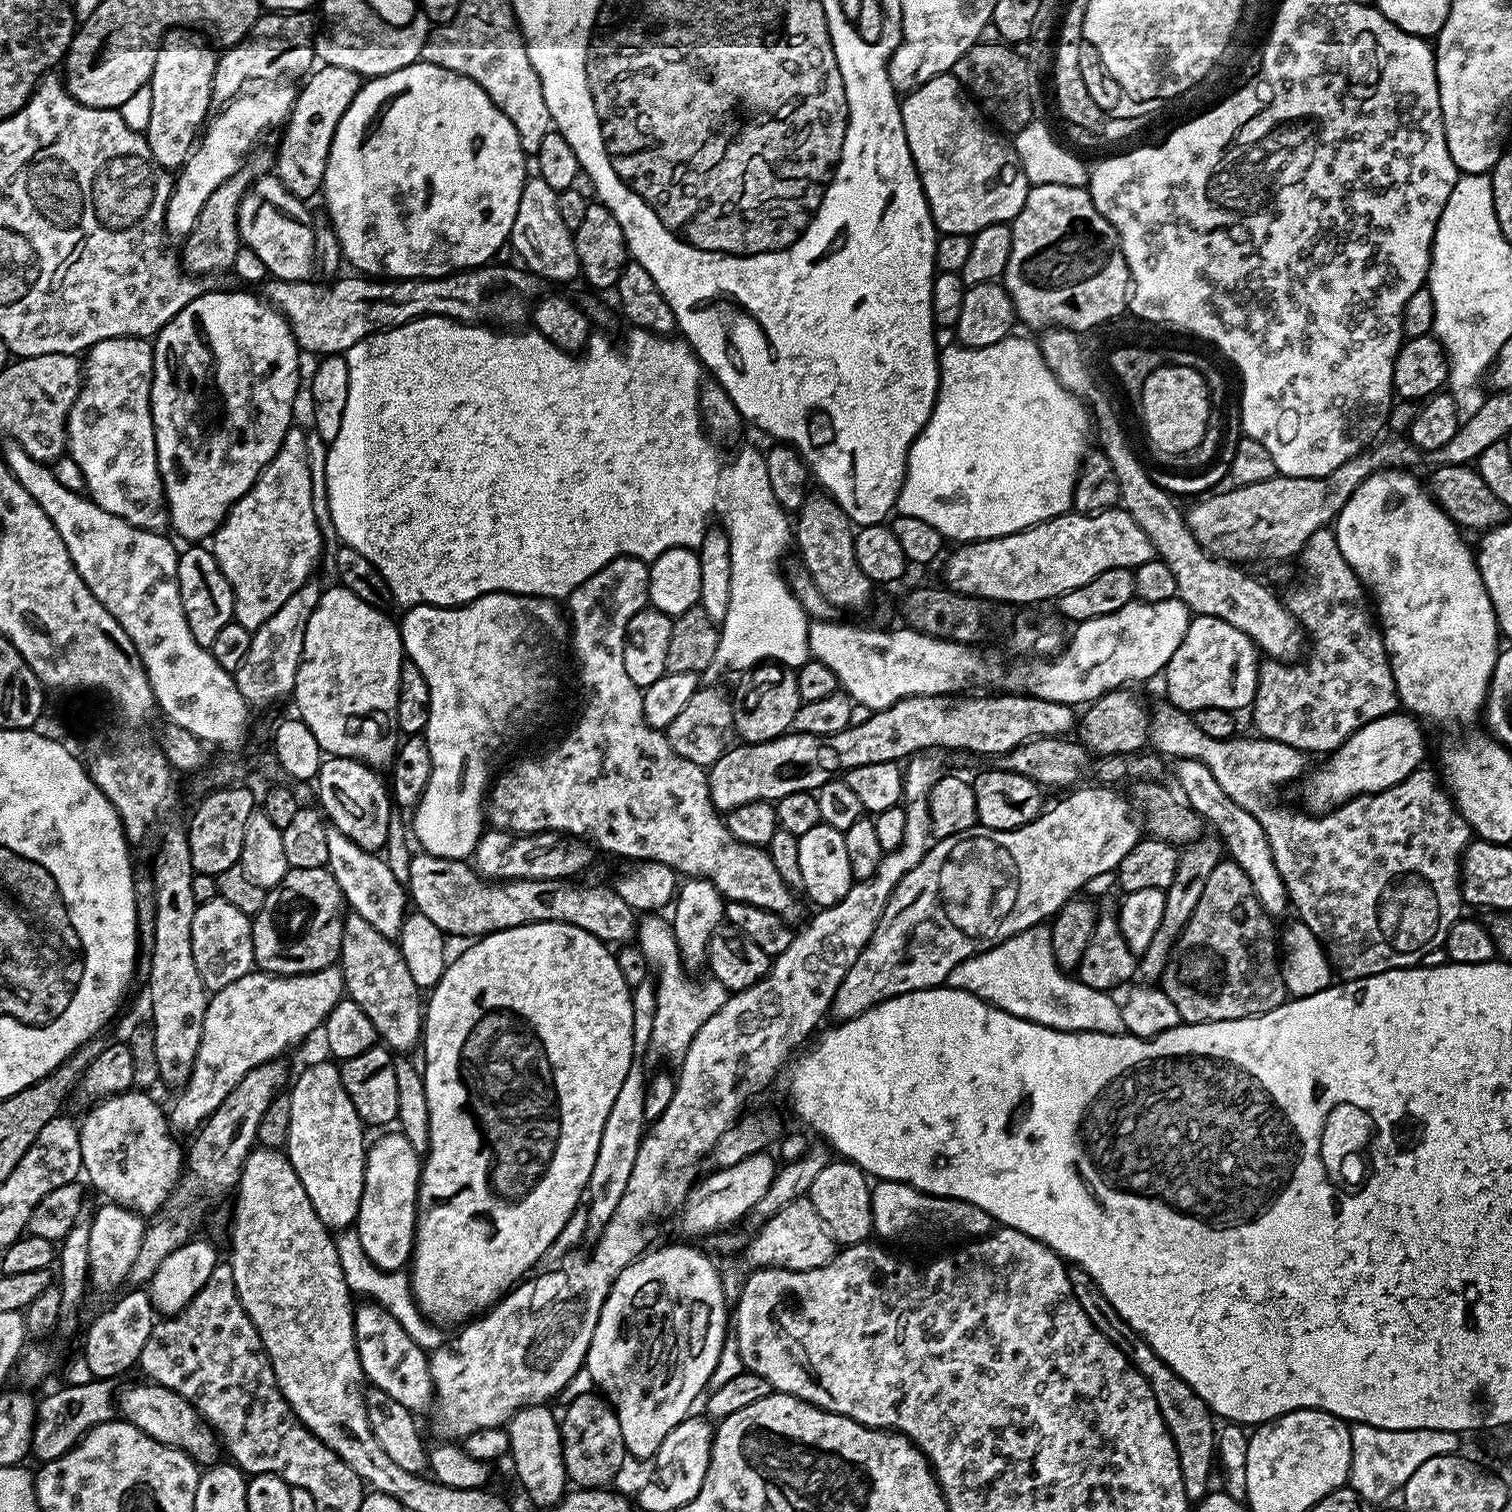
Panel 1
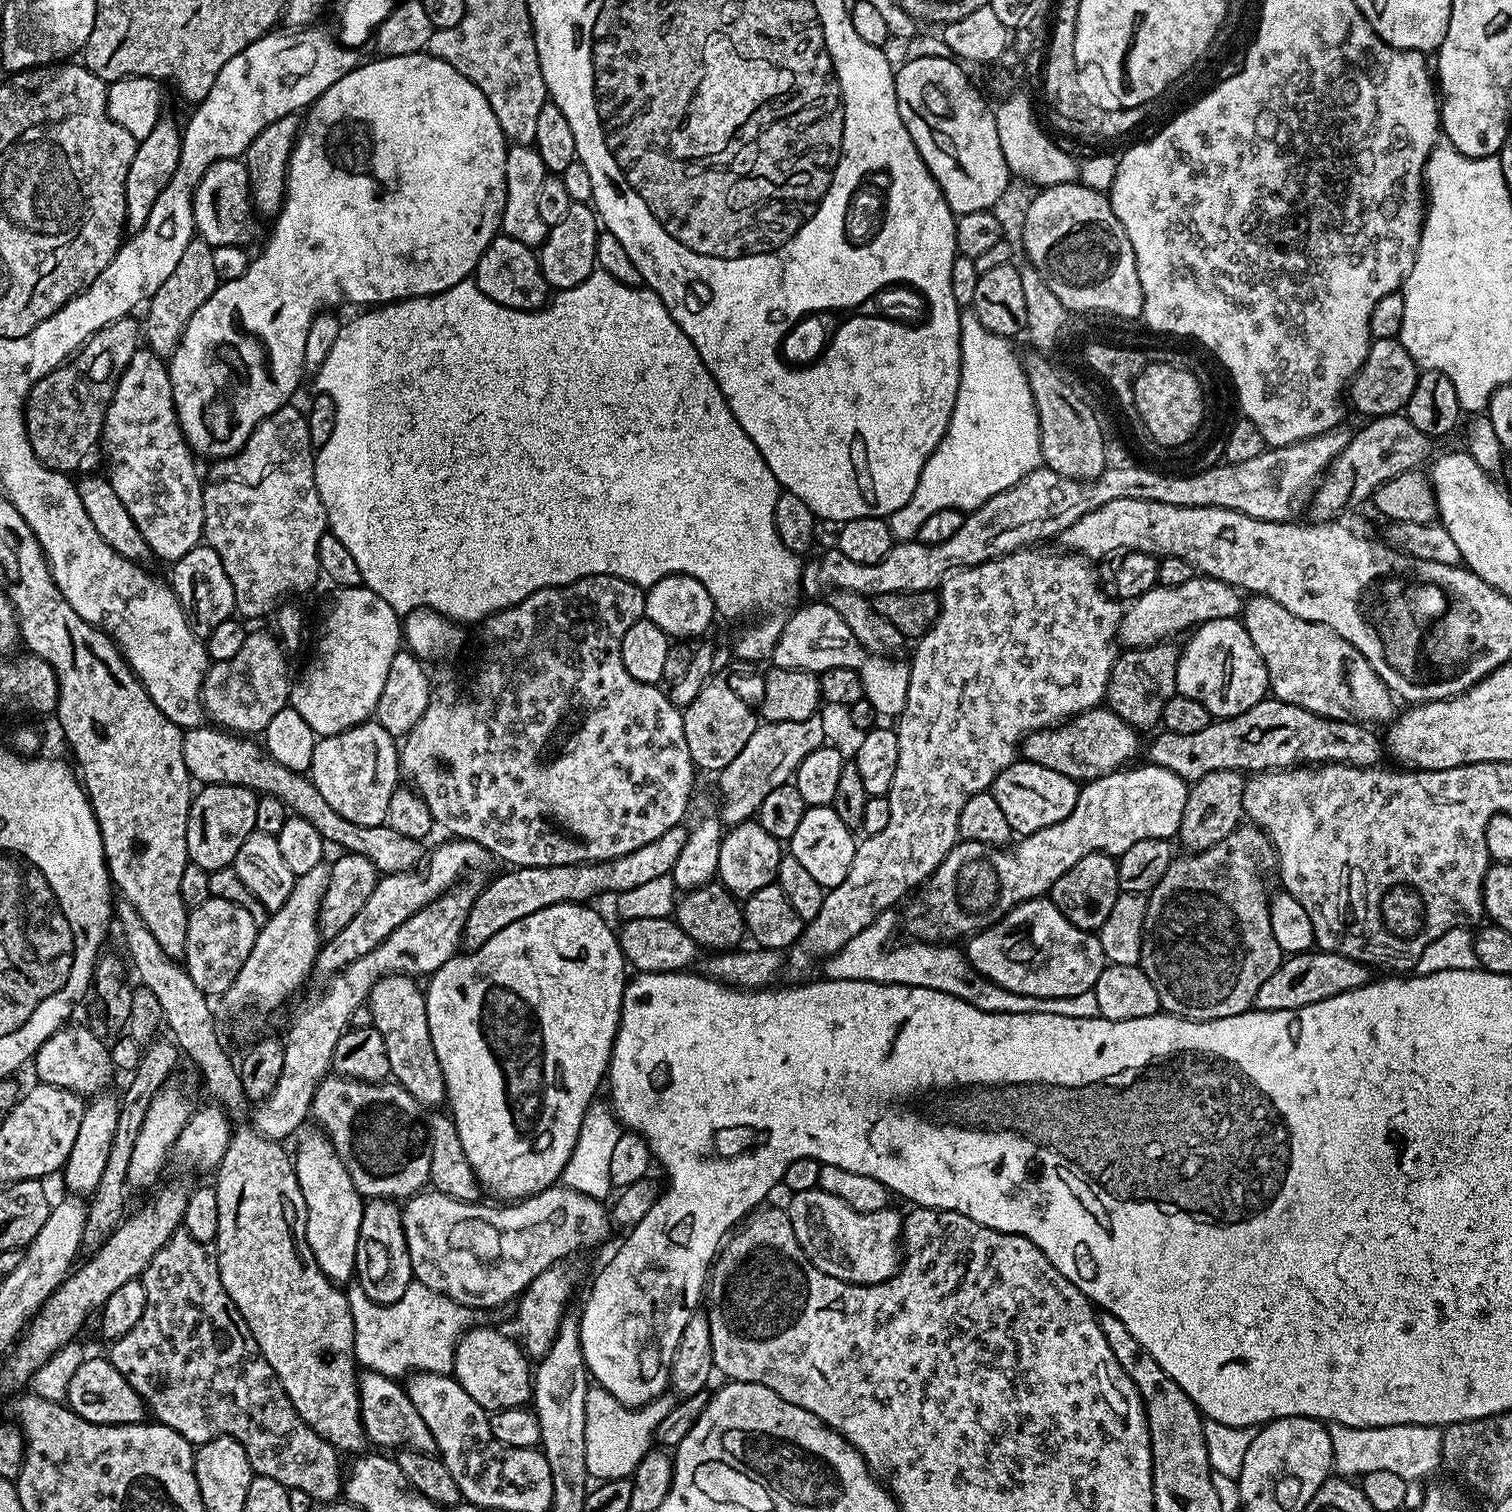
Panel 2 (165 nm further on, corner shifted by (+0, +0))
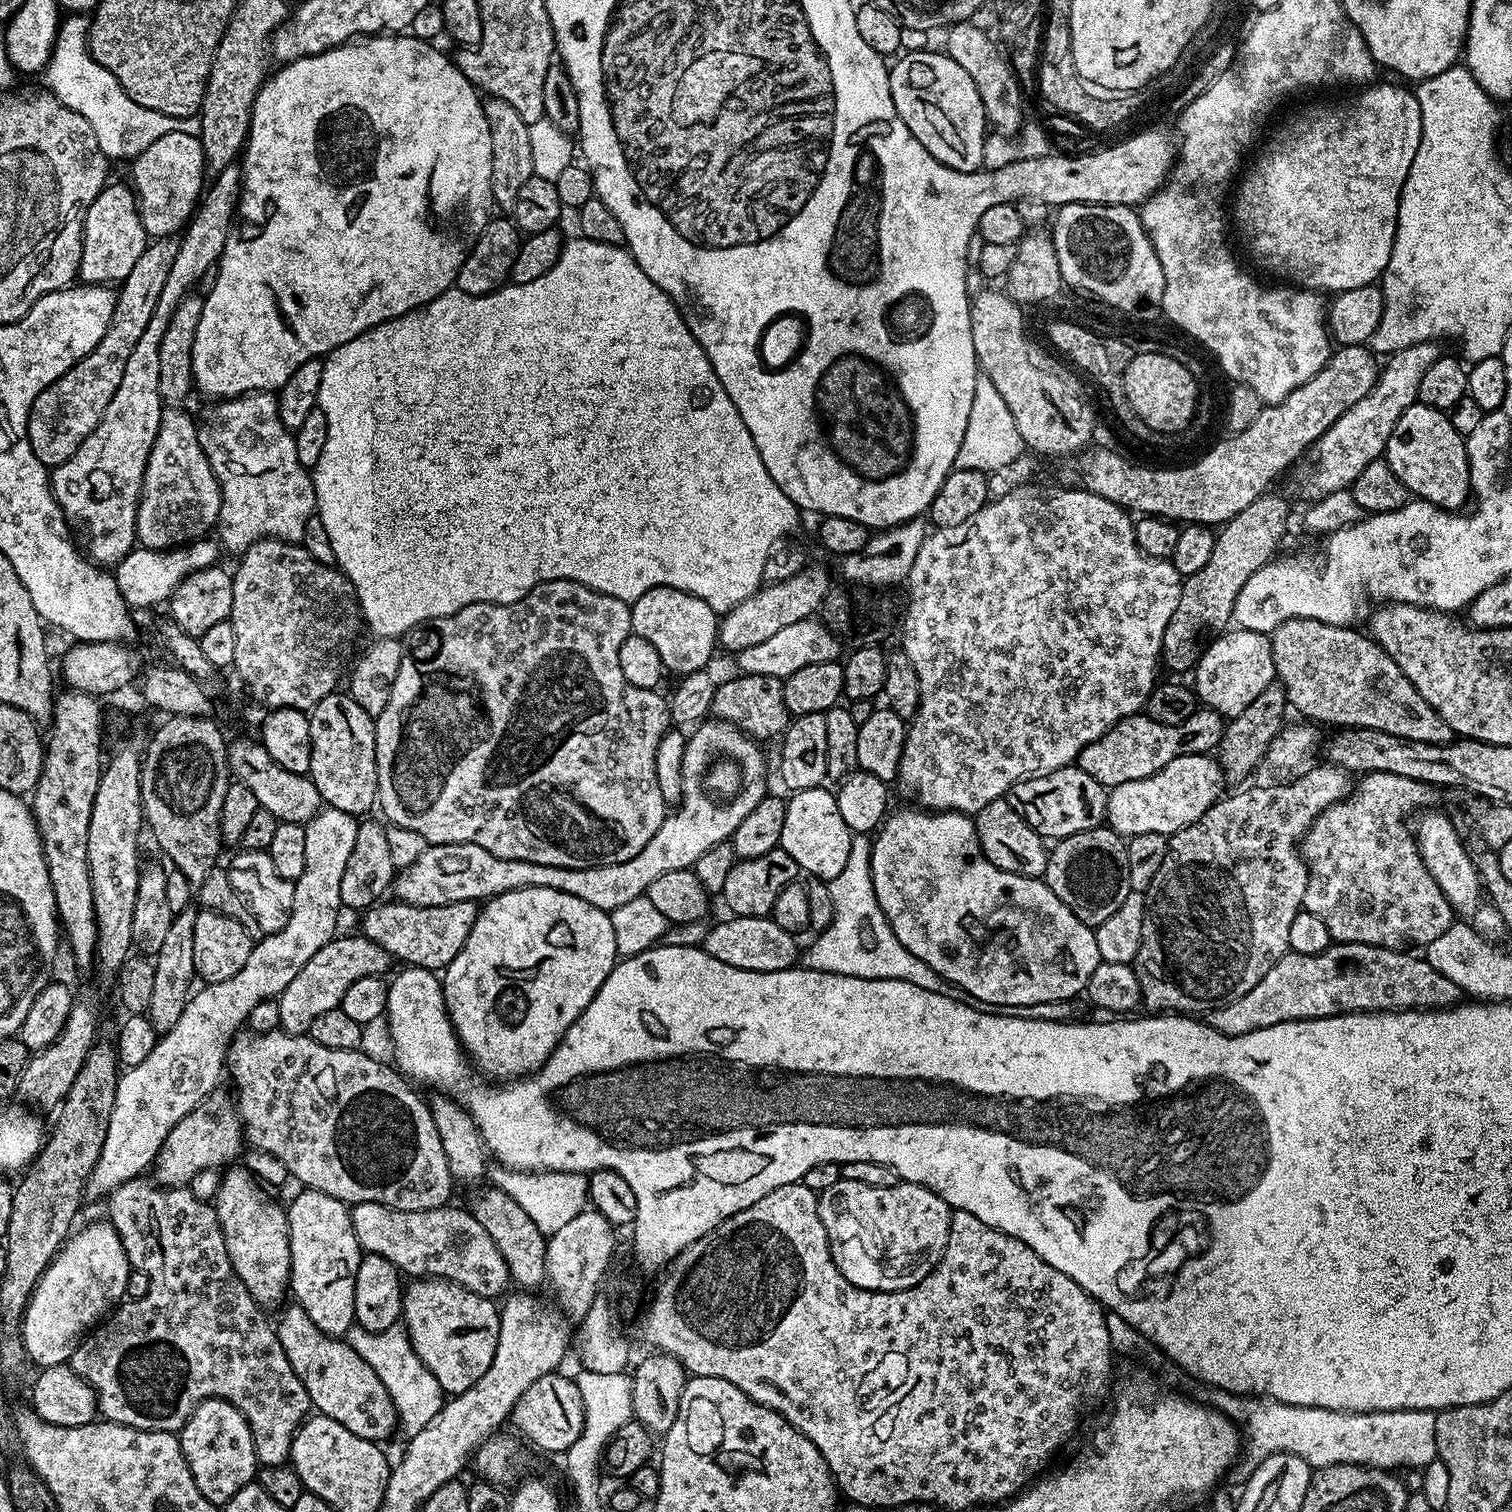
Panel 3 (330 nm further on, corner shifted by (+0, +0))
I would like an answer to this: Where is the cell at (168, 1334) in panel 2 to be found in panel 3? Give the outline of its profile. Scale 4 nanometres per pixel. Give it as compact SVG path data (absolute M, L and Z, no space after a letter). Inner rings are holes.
M148 1178L128 1180L122 1186L118 1186L108 1193L106 1203L108 1203L109 1216L107 1219L120 1235L129 1265L135 1271L148 1276L150 1290L146 1290L146 1294L142 1298L121 1303L95 1331L85 1336L74 1350L70 1366L74 1370L74 1374L78 1374L78 1378L86 1381L94 1390L96 1406L103 1419L112 1420L116 1424L125 1424L138 1430L179 1433L193 1410L196 1409L196 1405L202 1401L217 1399L230 1402L242 1414L242 1418L246 1418L246 1422L250 1426L257 1461L266 1468L279 1468L291 1457L294 1434L313 1411L312 1400L306 1394L306 1386L302 1386L298 1374L294 1374L294 1370L286 1358L286 1350L282 1350L282 1342L278 1342L276 1337L273 1321L264 1317L265 1309L257 1304L254 1297L246 1290L246 1286L240 1281L238 1274L234 1274L234 1266L230 1266L230 1254L226 1254L226 1242L222 1238L222 1230L216 1217L215 1207L207 1200L199 1200L192 1193L191 1187L165 1188L157 1186L151 1179L148 1179L149 1181L144 1179Z

